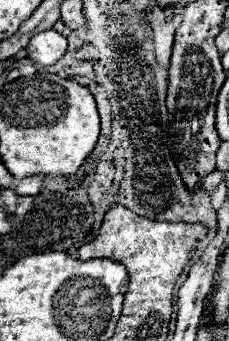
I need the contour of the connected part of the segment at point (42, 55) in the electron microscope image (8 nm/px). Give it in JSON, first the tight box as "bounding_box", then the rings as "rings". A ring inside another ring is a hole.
{"bounding_box":[28,30,68,66],"rings":[[[46,30],[30,40],[28,56],[40,66],[50,66],[56,64],[66,54],[66,50],[68,50],[66,36],[58,34],[56,30]]]}

